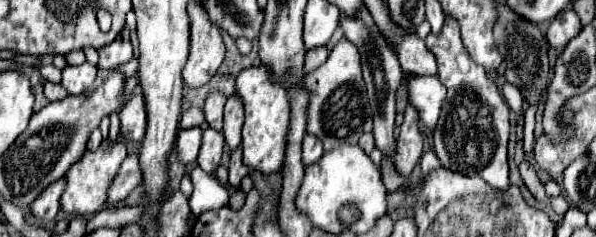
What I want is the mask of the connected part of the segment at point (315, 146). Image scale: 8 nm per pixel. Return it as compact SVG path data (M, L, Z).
M305 135L303 139L303 165L311 165L319 161L323 155L323 145L313 135Z

